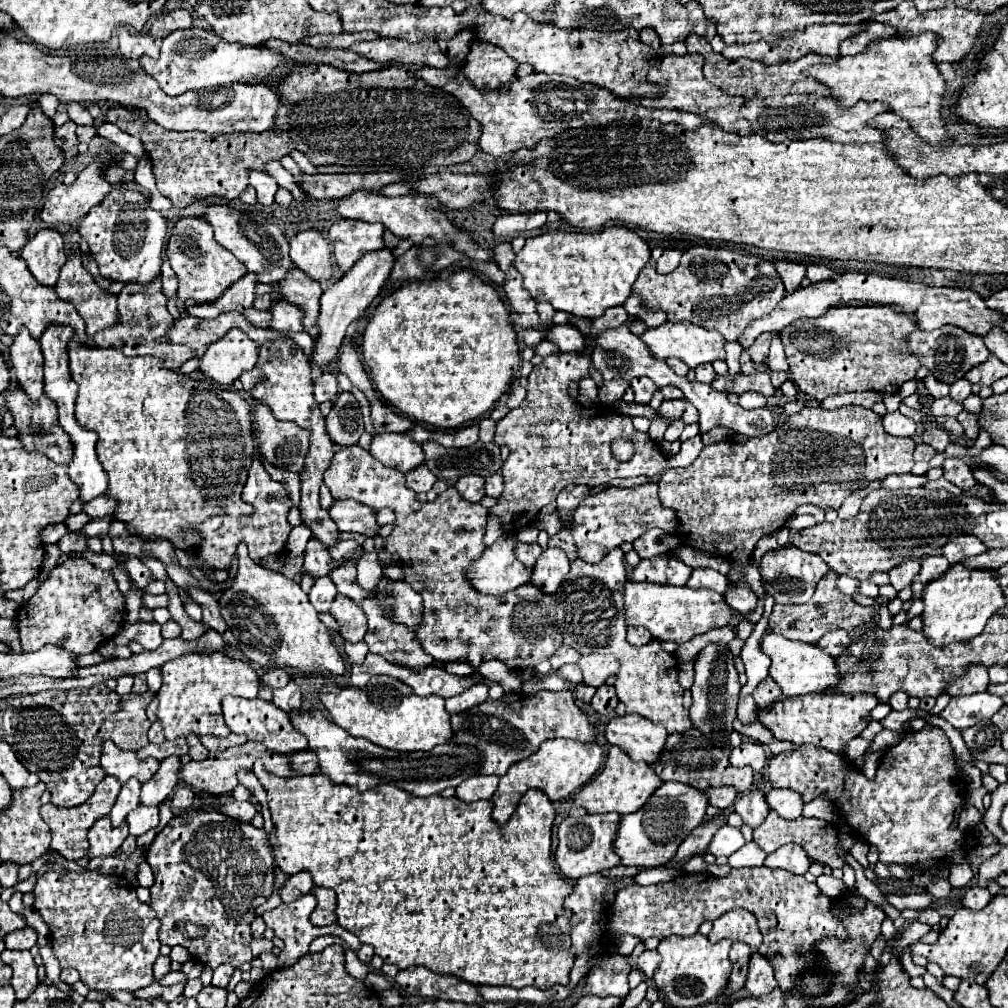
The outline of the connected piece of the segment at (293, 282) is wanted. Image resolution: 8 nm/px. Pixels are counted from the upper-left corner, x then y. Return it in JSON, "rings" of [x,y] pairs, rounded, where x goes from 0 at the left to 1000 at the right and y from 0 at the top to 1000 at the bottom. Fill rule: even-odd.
{"rings":[[[292,266],[292,276],[288,276],[288,280],[280,280],[280,288],[284,288],[284,298],[288,302],[294,302],[302,310],[302,315],[300,315],[302,327],[310,335],[315,335],[317,294],[321,290],[317,282],[306,276],[300,268]]]}

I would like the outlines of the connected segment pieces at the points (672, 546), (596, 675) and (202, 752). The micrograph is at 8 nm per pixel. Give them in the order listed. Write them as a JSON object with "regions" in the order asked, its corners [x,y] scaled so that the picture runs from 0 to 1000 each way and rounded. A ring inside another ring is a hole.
{"regions":[[[[643,526],[629,536],[629,546],[635,554],[649,554],[653,550],[667,550],[673,544],[673,534],[659,530],[657,526]]],[[[583,649],[583,651],[577,651],[573,655],[573,659],[579,667],[579,679],[589,681],[589,683],[597,681],[601,677],[601,673],[611,669],[611,665],[615,661],[613,655],[605,649],[599,649],[599,651],[597,649]]],[[[188,728],[187,732],[187,740],[188,740],[188,750],[190,750],[190,754],[204,754],[206,750],[208,750],[208,746],[200,740],[200,736],[196,734],[196,730],[192,730],[192,728]]]]}

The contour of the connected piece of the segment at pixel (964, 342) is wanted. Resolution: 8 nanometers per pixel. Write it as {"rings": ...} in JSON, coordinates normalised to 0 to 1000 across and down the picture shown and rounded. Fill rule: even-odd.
{"rings":[[[935,323],[925,329],[911,327],[911,329],[903,331],[901,343],[903,343],[903,349],[907,349],[911,353],[913,361],[919,363],[933,379],[938,379],[938,381],[944,381],[944,379],[956,375],[956,371],[962,365],[976,359],[982,351],[980,345],[976,343],[974,335],[970,335],[958,327],[950,327],[948,323]]]}

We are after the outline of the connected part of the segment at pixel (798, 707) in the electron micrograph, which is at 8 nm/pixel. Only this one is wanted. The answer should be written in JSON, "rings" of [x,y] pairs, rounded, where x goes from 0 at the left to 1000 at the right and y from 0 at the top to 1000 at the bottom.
{"rings":[[[798,688],[788,692],[774,692],[762,702],[750,702],[752,714],[768,728],[772,734],[794,738],[808,738],[823,746],[835,746],[839,736],[849,732],[865,714],[863,704],[871,698],[865,688]]]}

